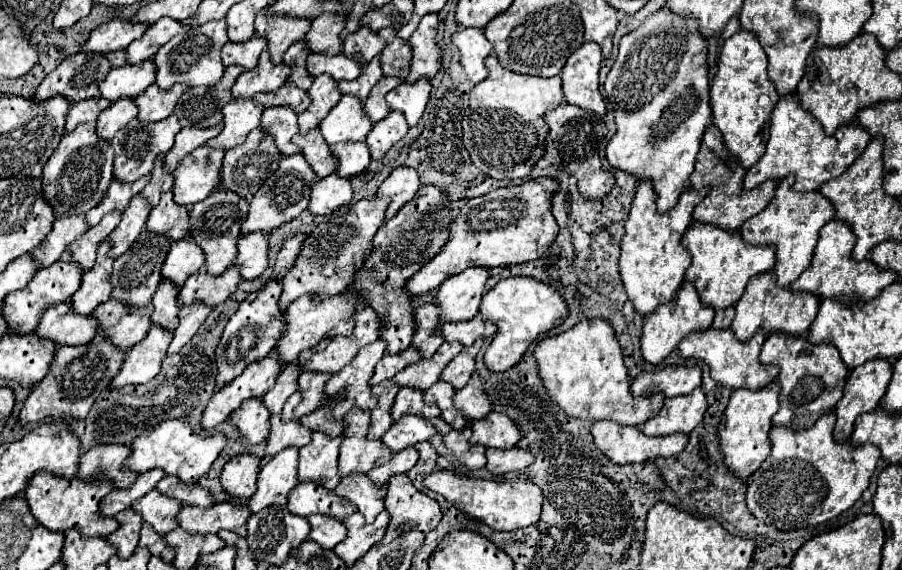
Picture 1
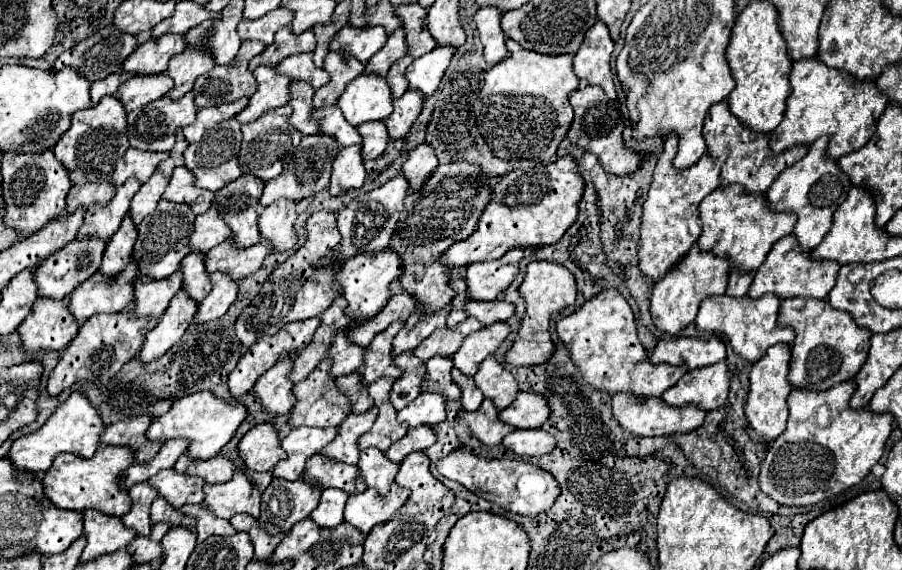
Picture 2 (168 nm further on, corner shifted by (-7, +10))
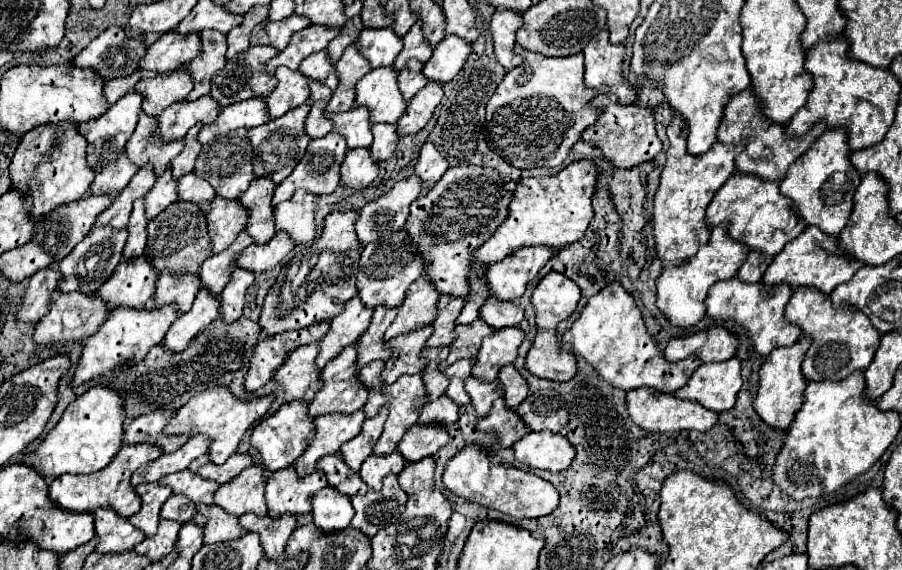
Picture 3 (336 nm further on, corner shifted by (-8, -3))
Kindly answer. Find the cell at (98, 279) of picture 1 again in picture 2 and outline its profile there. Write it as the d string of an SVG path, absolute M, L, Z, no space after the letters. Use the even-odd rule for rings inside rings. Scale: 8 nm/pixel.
M125 215L121 227L109 239L99 273L105 273L107 277L115 277L117 273L121 273L121 269L125 269L125 265L129 263L129 255L133 251L135 239L137 239L137 227L135 227L133 219L129 215Z

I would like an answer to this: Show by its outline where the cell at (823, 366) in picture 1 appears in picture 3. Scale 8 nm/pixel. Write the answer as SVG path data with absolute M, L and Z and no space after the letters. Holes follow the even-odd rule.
M796 290L786 306L784 318L796 324L804 336L812 338L812 346L802 362L802 374L808 382L838 382L856 370L864 372L880 344L880 334L874 330L866 314L858 310L834 310L830 298L822 298L818 290Z

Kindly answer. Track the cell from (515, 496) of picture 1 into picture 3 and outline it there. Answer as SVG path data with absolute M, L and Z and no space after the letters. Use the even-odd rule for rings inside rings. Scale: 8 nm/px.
M474 444L466 446L446 464L442 482L450 492L512 518L540 518L558 508L558 492L550 482L514 466L492 464L486 452Z

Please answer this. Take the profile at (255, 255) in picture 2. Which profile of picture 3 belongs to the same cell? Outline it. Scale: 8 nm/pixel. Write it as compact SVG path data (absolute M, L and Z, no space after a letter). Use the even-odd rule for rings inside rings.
M276 232L268 244L248 246L236 260L236 266L250 270L252 274L262 274L266 270L274 270L284 256L294 248L294 242L284 232Z

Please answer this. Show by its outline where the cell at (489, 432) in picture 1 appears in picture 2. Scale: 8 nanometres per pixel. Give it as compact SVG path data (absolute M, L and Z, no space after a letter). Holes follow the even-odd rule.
M519 391L517 399L509 407L505 407L499 417L515 429L535 429L549 419L549 413L551 409L543 395Z

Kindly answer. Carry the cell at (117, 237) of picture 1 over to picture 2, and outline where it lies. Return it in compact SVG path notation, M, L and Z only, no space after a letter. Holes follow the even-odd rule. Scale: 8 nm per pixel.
M157 169L157 171L151 175L151 179L141 185L141 189L135 193L135 197L133 197L133 201L131 201L131 211L129 211L129 215L131 215L133 221L135 221L135 225L139 225L139 223L143 221L143 217L147 217L149 213L155 211L157 201L161 199L167 183L169 183L169 181L163 177L161 169Z

